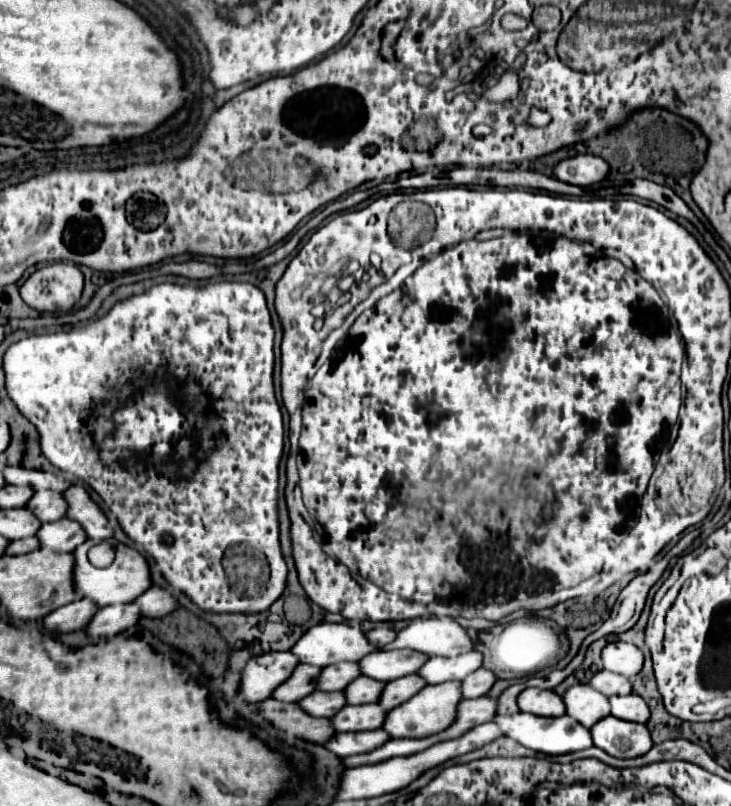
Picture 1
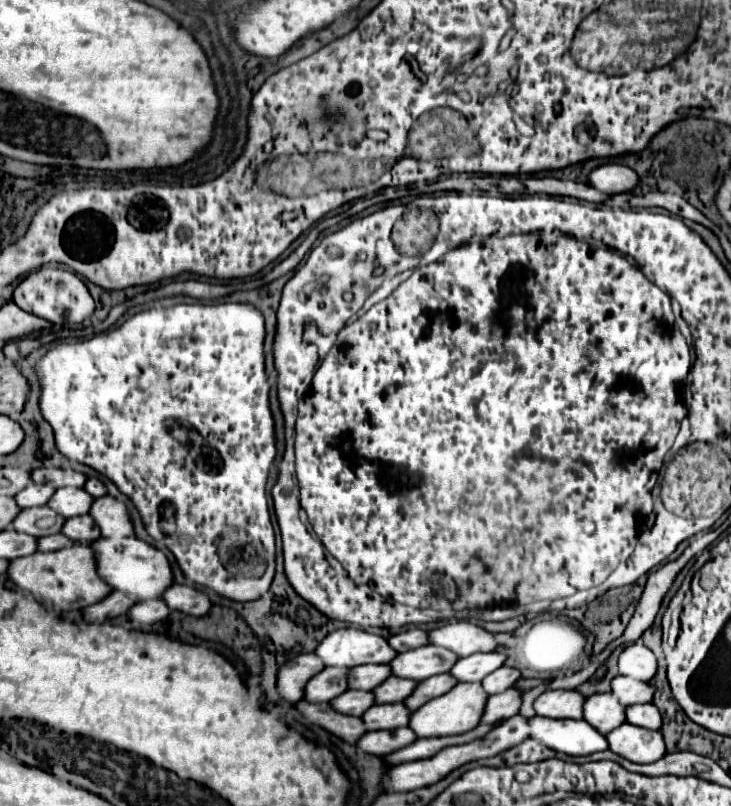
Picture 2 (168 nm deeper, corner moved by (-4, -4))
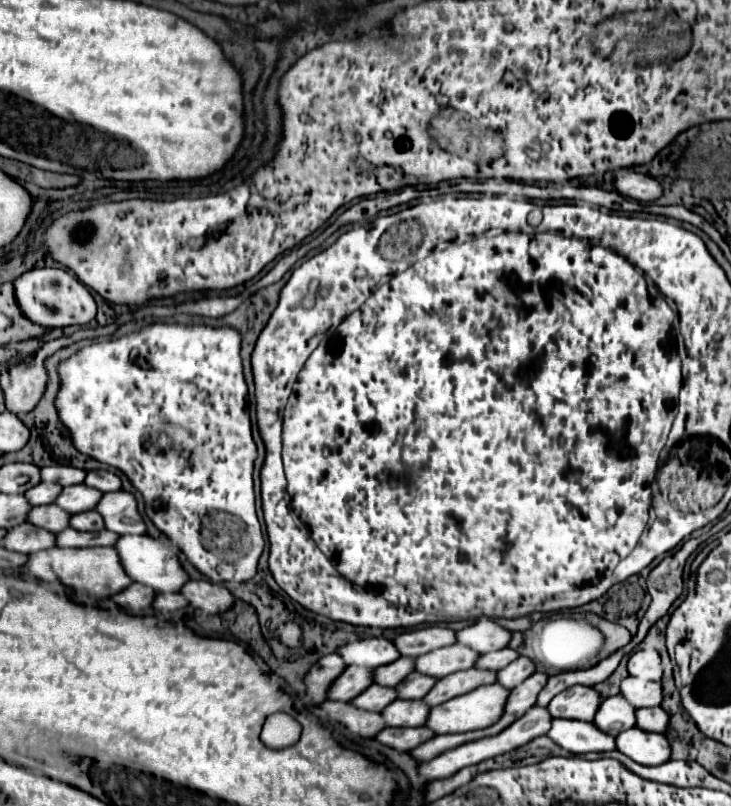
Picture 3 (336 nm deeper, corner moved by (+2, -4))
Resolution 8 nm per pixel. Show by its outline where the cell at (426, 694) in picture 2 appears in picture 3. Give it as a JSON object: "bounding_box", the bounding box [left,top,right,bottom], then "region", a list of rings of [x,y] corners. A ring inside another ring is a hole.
{"bounding_box":[424,669,496,707],"region":[[[466,669],[466,671],[456,671],[452,675],[442,677],[432,691],[424,697],[424,701],[434,707],[440,703],[446,703],[448,699],[454,699],[458,695],[470,693],[474,687],[482,687],[482,685],[490,685],[496,683],[496,671],[488,671],[488,669]]]}

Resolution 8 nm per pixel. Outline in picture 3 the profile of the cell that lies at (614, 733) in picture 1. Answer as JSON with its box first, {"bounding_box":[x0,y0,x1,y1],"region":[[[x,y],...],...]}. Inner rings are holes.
{"bounding_box":[616,727,670,765],"region":[[[638,727],[622,731],[616,737],[616,747],[642,765],[662,765],[666,759],[670,759],[670,743],[666,735],[646,733]]]}

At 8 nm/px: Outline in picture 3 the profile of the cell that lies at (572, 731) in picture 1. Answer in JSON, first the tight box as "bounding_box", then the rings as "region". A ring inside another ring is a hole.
{"bounding_box":[548,719,616,755],"region":[[[554,719],[548,731],[552,741],[574,755],[582,755],[588,751],[614,751],[616,739],[604,731],[600,731],[594,723],[586,721],[570,721],[570,719]]]}

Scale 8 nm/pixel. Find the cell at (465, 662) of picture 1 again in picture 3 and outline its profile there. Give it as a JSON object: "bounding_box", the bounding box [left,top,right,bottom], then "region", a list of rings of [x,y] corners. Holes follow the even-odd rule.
{"bounding_box":[476,647,520,671],"region":[[[506,647],[506,649],[490,651],[490,653],[482,655],[482,657],[478,659],[476,667],[478,667],[478,669],[492,669],[492,671],[498,671],[498,669],[506,667],[508,663],[512,663],[514,659],[518,659],[518,657],[520,657],[520,653],[518,653],[518,651],[514,651],[514,649]]]}

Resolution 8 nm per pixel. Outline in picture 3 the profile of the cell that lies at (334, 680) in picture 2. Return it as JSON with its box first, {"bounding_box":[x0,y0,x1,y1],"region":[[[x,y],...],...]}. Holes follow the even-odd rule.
{"bounding_box":[328,665,374,701],"region":[[[350,665],[328,689],[328,699],[332,701],[352,701],[362,691],[366,691],[374,683],[374,669],[372,667],[358,667]]]}

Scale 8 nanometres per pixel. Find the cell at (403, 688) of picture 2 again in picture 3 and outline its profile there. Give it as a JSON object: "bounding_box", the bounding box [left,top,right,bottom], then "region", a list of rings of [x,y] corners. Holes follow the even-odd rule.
{"bounding_box":[396,673,438,699],"region":[[[410,673],[396,689],[398,689],[398,695],[400,699],[422,699],[436,683],[438,679],[434,677],[426,677],[424,673]]]}

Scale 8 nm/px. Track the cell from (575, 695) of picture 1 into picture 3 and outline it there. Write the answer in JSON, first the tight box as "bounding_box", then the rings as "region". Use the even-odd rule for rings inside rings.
{"bounding_box":[594,695,636,737],"region":[[[622,695],[608,697],[602,701],[594,723],[598,725],[598,729],[616,737],[618,733],[636,725],[636,709]]]}

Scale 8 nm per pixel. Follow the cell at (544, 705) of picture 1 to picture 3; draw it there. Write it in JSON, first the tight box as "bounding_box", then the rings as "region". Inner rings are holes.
{"bounding_box":[548,685,602,721],"region":[[[574,685],[574,687],[566,689],[564,693],[556,695],[550,701],[548,711],[552,713],[552,717],[592,721],[600,703],[602,703],[602,697],[594,687]]]}

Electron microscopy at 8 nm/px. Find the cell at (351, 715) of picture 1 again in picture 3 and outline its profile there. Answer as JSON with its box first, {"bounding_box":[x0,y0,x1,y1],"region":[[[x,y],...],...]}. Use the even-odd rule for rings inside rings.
{"bounding_box":[382,699,430,727],"region":[[[398,699],[382,711],[382,717],[388,727],[422,727],[428,713],[430,707],[422,705],[422,699]]]}

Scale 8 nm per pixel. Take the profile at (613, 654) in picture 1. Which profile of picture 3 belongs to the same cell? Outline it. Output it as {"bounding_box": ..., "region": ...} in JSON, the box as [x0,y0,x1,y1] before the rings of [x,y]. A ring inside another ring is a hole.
{"bounding_box":[628,649,662,681],"region":[[[640,649],[630,655],[628,661],[628,671],[634,677],[650,679],[650,681],[660,681],[662,679],[662,661],[660,653],[656,649]]]}

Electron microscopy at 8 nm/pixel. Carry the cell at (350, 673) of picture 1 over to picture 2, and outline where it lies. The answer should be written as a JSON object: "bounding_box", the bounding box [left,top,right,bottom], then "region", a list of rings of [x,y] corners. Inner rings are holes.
{"bounding_box":[348,665,390,691],"region":[[[358,665],[348,671],[348,689],[372,691],[390,675],[388,665]]]}

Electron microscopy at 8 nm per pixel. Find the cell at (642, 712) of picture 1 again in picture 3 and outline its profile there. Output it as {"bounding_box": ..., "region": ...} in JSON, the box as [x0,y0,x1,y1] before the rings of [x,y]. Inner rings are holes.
{"bounding_box":[636,707,668,733],"region":[[[648,707],[648,709],[638,709],[636,711],[638,727],[642,731],[652,731],[652,733],[664,733],[668,729],[668,713],[662,707]]]}

